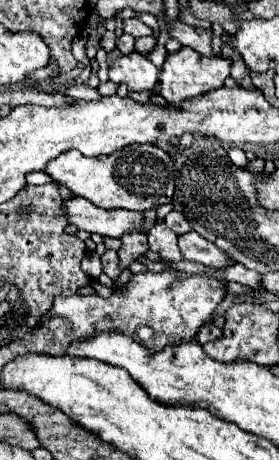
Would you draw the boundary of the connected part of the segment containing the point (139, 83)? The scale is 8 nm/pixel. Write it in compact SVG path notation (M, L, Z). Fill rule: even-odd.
M139 52L121 56L109 66L109 80L125 84L129 90L135 92L151 90L157 84L157 78L159 78L159 68Z

